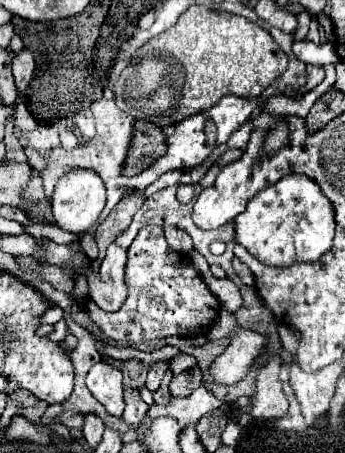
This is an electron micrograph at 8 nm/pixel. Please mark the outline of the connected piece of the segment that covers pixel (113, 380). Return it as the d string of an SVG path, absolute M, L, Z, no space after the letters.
M97 362L87 374L87 388L105 406L111 416L121 418L123 402L123 374L107 362Z

